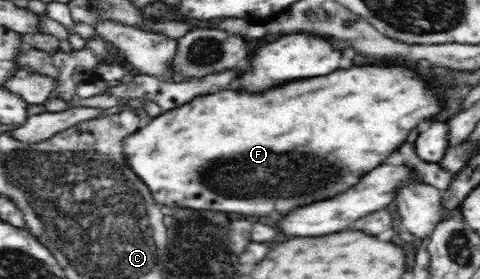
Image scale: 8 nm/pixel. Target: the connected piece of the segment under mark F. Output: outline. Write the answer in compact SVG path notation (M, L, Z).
M378 62L372 66L352 66L350 70L336 70L320 78L306 78L296 84L274 86L272 90L260 94L238 89L238 92L224 90L200 96L184 106L176 107L176 110L164 112L162 116L154 118L148 126L128 136L124 140L124 152L128 164L146 182L146 186L154 190L154 198L162 206L180 204L184 208L194 208L194 210L220 210L220 212L236 212L246 216L270 216L272 212L284 214L284 210L292 210L292 206L304 206L304 202L312 202L312 198L332 198L332 194L340 194L340 190L348 190L348 186L352 186L352 182L356 182L360 174L364 176L364 170L372 170L380 166L392 152L398 152L400 146L406 142L410 130L414 130L424 120L434 120L440 114L440 110L442 110L440 100L436 98L432 88L424 84L418 72L404 66Z

